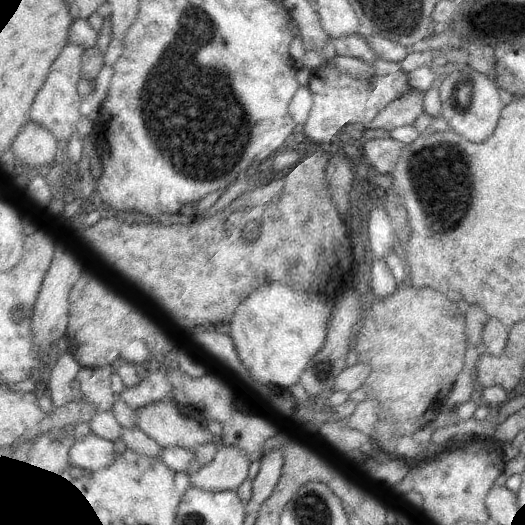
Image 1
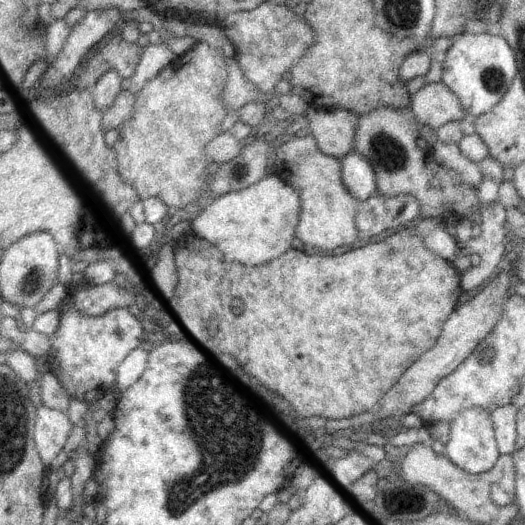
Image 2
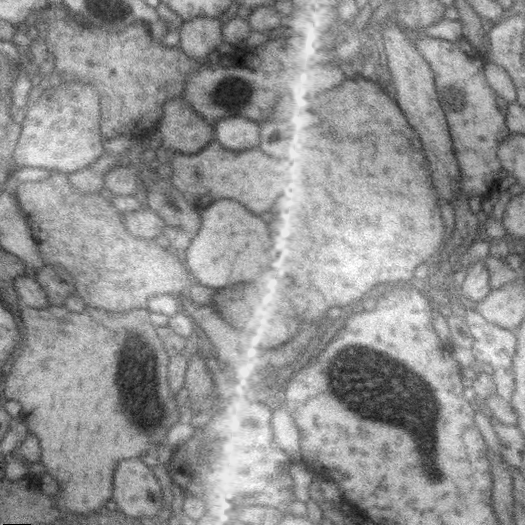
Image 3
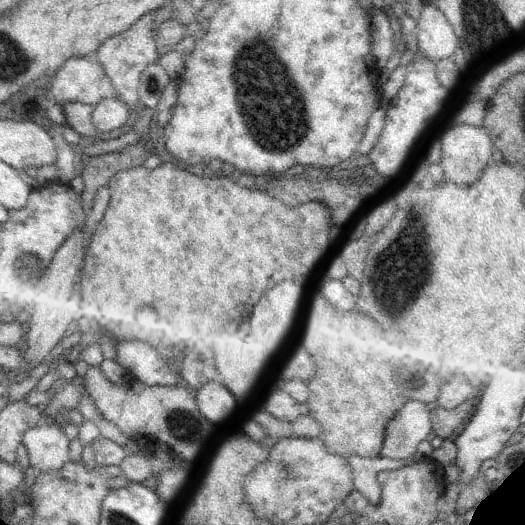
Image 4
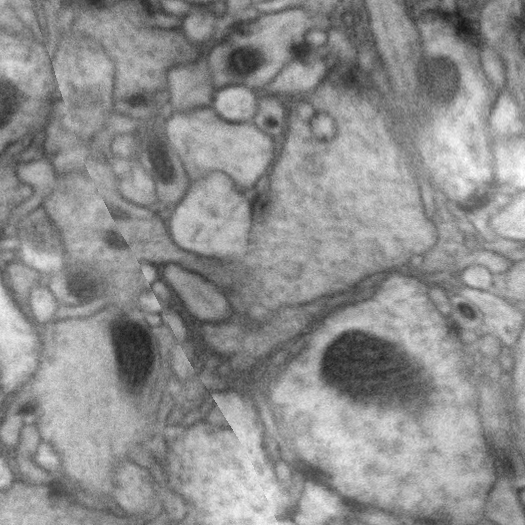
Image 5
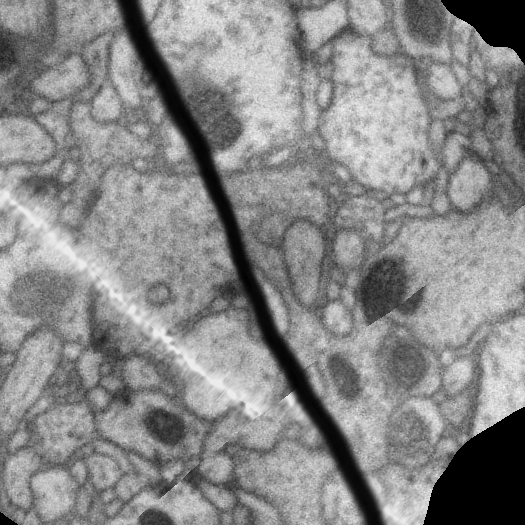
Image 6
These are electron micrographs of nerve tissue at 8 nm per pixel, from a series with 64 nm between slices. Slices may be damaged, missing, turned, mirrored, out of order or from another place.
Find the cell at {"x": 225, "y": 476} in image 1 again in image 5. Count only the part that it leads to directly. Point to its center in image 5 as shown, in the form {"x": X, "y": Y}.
{"x": 201, "y": 25}

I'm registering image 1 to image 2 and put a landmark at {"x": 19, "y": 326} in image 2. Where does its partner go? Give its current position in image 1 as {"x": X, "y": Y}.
{"x": 448, "y": 60}

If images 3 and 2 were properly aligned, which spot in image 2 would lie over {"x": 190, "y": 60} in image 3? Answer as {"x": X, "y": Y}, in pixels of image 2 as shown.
{"x": 403, "y": 108}

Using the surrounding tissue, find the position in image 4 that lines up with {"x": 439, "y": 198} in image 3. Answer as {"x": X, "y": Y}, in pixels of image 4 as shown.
{"x": 101, "y": 209}

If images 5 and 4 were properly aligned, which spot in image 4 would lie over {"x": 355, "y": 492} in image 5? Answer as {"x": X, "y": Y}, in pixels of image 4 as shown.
{"x": 357, "y": 28}

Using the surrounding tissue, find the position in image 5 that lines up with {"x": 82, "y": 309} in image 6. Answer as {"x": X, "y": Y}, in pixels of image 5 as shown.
{"x": 385, "y": 100}

